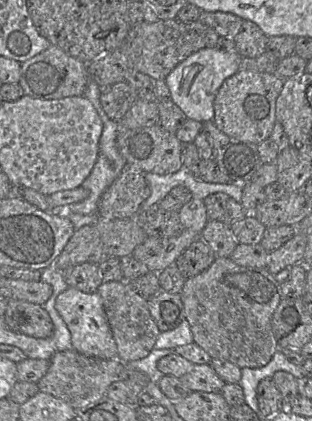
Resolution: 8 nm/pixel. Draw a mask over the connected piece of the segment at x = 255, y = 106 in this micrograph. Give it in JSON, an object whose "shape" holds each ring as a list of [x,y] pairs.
{"shape":[[[239,69],[220,86],[214,99],[212,121],[226,135],[258,145],[270,137],[276,123],[276,100],[284,81],[276,73]]]}

